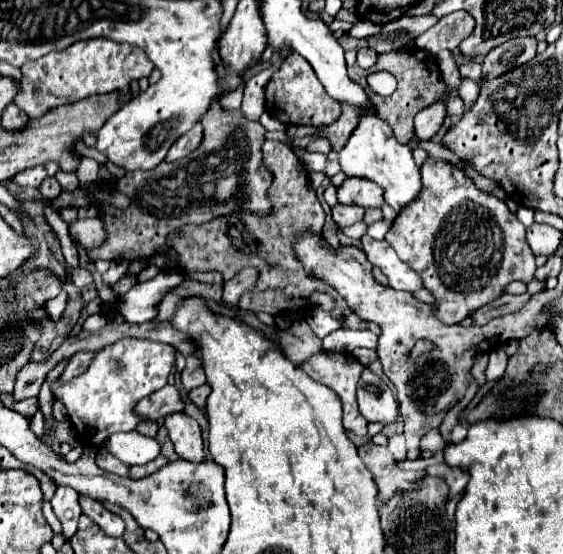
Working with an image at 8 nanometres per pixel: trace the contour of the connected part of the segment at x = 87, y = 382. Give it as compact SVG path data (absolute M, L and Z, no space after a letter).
M122 338L116 344L102 348L82 376L70 380L64 386L58 386L58 380L52 382L52 392L64 402L78 440L88 446L102 446L114 432L136 430L138 422L146 420L136 414L136 404L144 396L168 384L174 358L176 350L172 346L148 340Z

